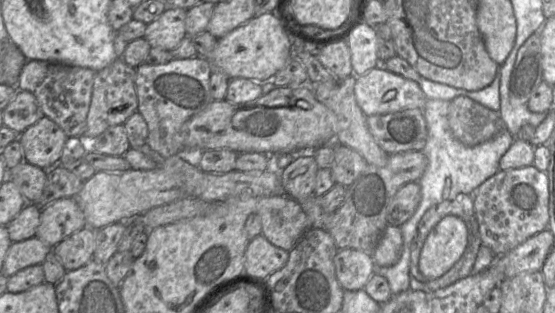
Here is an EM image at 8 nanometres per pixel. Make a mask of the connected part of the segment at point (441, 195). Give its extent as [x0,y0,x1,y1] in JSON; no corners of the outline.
[374,99,515,295]

